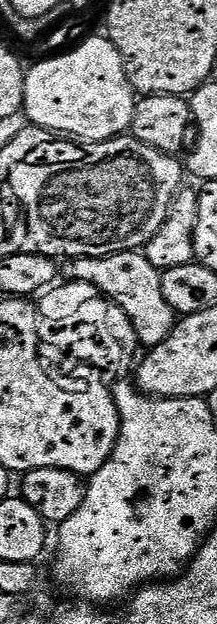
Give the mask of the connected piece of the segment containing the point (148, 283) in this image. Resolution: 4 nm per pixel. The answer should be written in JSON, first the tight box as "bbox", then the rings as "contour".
{"bbox":[68,250,175,348],"contour":[[[128,250],[102,258],[74,258],[68,263],[68,277],[75,282],[86,282],[99,288],[105,297],[112,300],[131,320],[142,347],[152,348],[163,344],[173,331],[175,315],[167,296],[163,296],[162,271],[155,269],[144,253]]]}

